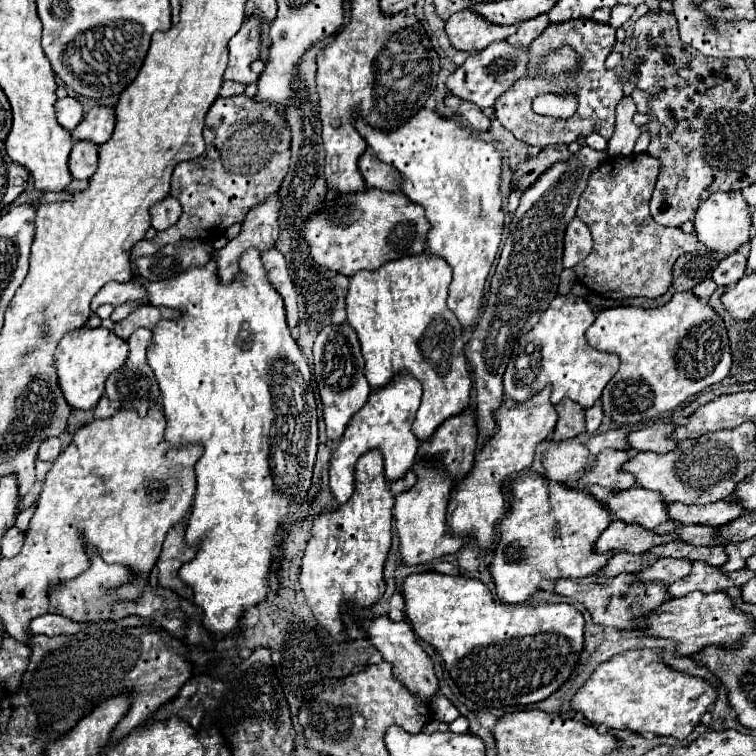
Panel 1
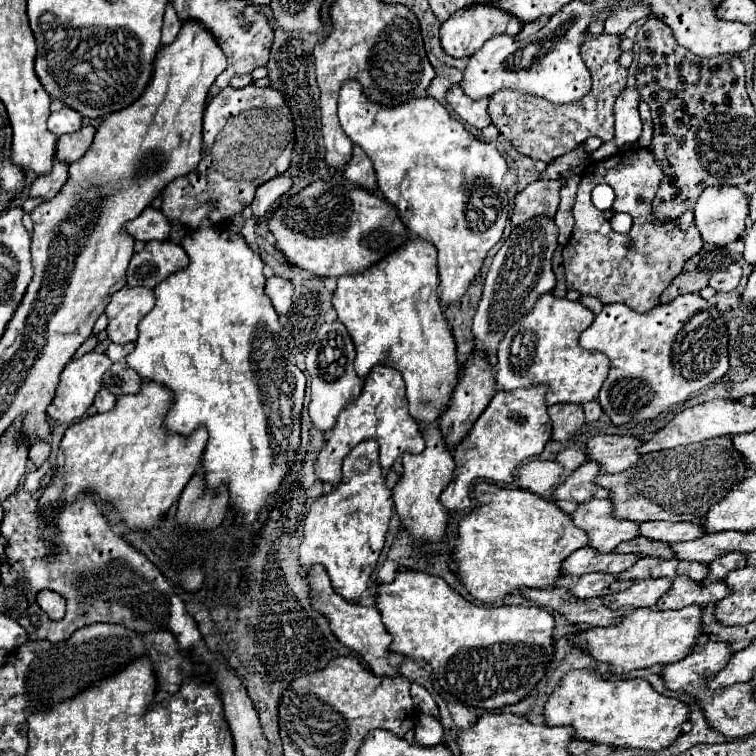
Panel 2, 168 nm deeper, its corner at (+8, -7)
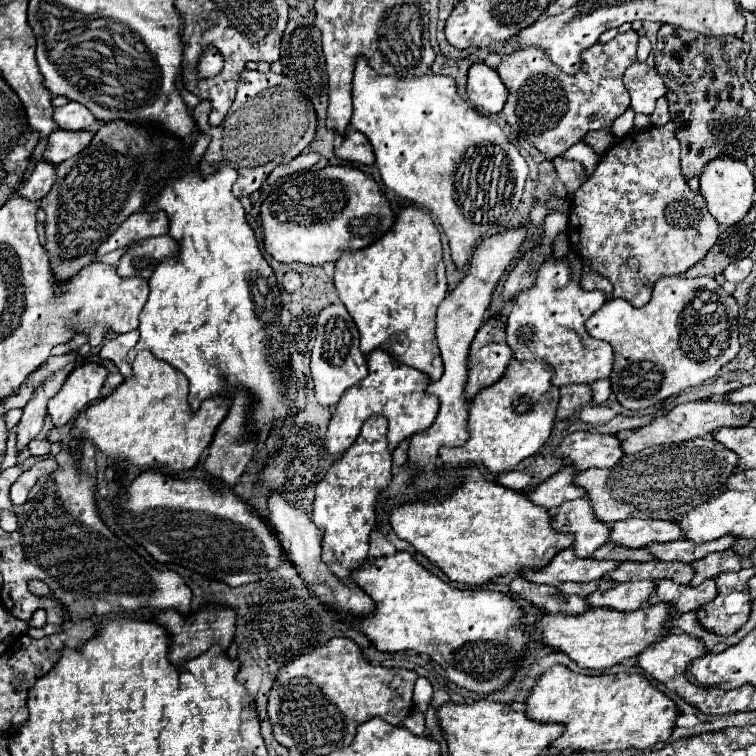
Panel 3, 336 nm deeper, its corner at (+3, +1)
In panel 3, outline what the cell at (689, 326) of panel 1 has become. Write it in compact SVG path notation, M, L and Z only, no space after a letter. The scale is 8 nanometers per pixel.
M663 276L655 282L653 296L645 306L635 308L617 298L607 300L585 328L589 336L613 346L613 394L625 408L639 410L711 380L731 362L739 352L737 314L735 298L715 278Z

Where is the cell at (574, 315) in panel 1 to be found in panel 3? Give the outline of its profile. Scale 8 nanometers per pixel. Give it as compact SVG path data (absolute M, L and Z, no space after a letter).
M549 256L537 270L533 286L515 298L513 310L507 318L507 344L517 360L545 360L555 368L555 386L565 384L593 384L599 378L609 378L613 368L613 348L607 342L595 340L585 330L585 320L595 314L605 302L601 290L583 290L579 280L571 280L571 264L567 258Z

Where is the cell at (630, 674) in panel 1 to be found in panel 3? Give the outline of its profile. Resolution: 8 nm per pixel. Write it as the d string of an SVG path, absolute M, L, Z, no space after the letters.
M561 664L551 666L543 672L535 686L531 688L525 700L525 714L529 720L545 722L545 724L563 724L565 732L553 742L559 750L575 750L575 752L615 752L615 750L645 750L653 748L659 742L667 742L675 728L677 708L671 698L667 698L661 690L649 684L649 680L641 674L601 674L601 676L585 676L577 674Z

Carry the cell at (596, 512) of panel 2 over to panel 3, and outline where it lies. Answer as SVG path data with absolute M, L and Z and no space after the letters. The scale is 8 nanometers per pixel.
M585 498L561 504L557 508L557 514L553 512L551 526L557 532L575 536L573 550L577 558L591 556L597 548L601 548L601 544L607 542L607 536L609 536L609 526L603 522L597 522L597 518L593 516L591 504Z

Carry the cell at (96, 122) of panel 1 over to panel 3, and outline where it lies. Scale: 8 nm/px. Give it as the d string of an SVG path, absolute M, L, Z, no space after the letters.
M55 130L49 136L47 148L43 152L43 160L49 164L61 164L67 158L79 154L89 142L93 134L91 132L65 132L65 130Z

